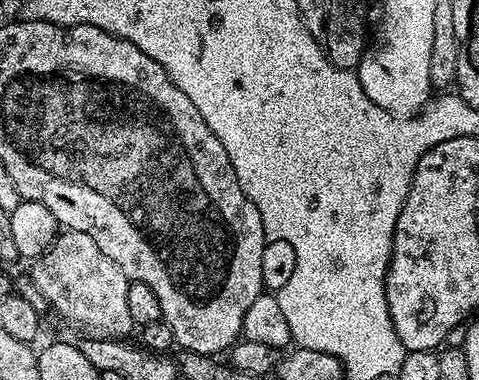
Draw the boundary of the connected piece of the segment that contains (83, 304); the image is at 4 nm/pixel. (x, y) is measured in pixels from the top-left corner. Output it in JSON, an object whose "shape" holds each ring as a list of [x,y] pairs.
{"shape":[[[77,230],[61,232],[55,242],[39,258],[33,260],[31,267],[29,275],[32,283],[47,299],[53,312],[56,311],[60,316],[78,325],[98,329],[101,338],[125,338],[131,330],[133,332],[135,323],[126,304],[126,289],[130,280],[86,233],[78,233]]]}

